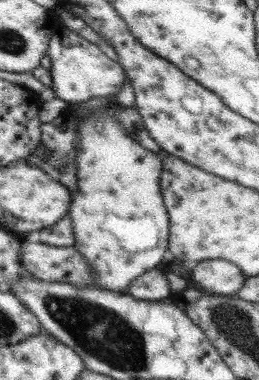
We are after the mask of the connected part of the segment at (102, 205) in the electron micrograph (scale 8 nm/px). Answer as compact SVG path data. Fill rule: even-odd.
M96 106L96 108L92 108L88 111L93 112L93 114L90 114L90 118L84 120L84 122L78 126L77 143L72 152L76 165L77 189L71 196L68 215L75 236L74 247L76 247L76 250L80 251L80 256L86 260L86 264L91 268L93 281L95 282L94 286L125 292L127 286L134 281L135 278L138 278L142 273L156 268L156 266L162 262L164 252L166 252L166 246L168 246L168 214L166 214L166 208L164 208L164 202L162 202L162 194L160 194L160 186L158 186L158 182L160 182L160 172L162 172L163 169L163 162L158 157L157 153L153 153L151 150L144 148L135 138L132 138L132 135L129 135L128 131L116 122L116 118L112 118L112 116L108 116L108 114L104 112L103 107ZM142 208L156 208L156 212L152 212L152 214L148 212L148 216L140 216L140 210L142 210Z

